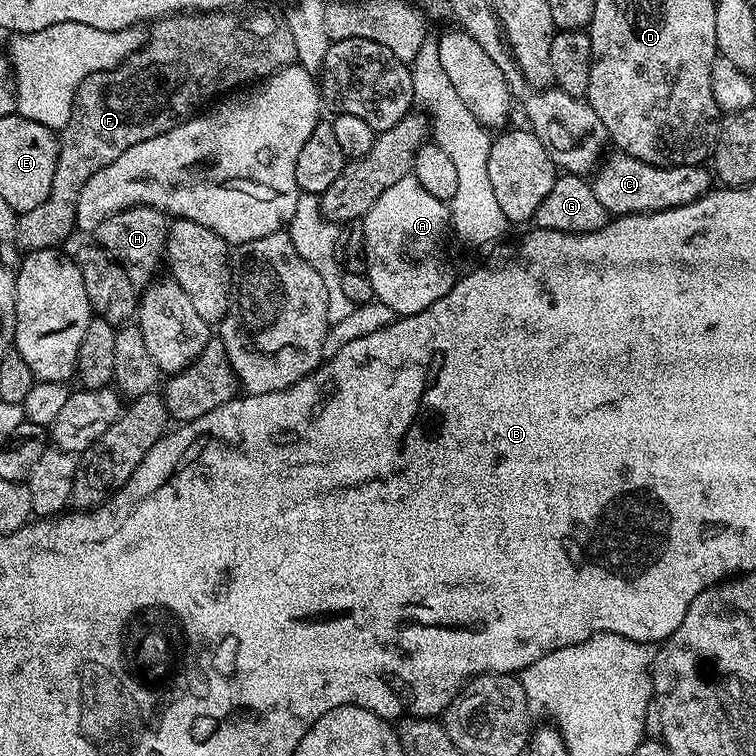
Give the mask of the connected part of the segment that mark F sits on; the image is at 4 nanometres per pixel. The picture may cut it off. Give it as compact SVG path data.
M182 12L161 16L149 27L152 29L147 29L146 39L139 50L116 68L90 74L90 78L81 82L72 103L70 122L66 122L58 136L60 149L50 194L42 206L34 206L34 210L19 213L15 238L17 245L21 244L24 250L63 245L63 240L76 228L76 207L82 186L86 186L86 182L94 178L98 170L110 166L118 154L130 150L130 146L138 146L138 142L146 142L146 138L158 138L158 134L166 134L174 126L184 123L199 109L196 108L199 104L207 105L213 98L229 90L273 76L296 60L294 37L281 17L279 20L272 12L247 12Z

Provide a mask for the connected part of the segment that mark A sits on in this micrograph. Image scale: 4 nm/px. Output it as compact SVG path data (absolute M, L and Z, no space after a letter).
M415 176L398 178L362 219L364 267L372 295L390 306L397 317L418 314L426 306L434 306L456 285L457 273L448 269L448 256L444 253L444 243L450 237L449 205L429 194Z

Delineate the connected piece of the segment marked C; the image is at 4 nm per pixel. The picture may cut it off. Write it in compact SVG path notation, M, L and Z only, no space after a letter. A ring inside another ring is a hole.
M609 155L595 169L590 180L598 202L602 202L602 206L606 206L613 217L629 216L635 212L661 212L667 208L686 206L705 196L714 184L713 173L709 169L708 173L704 166L696 162L680 162L684 164L668 168L664 164L647 164L633 156L615 155Z

